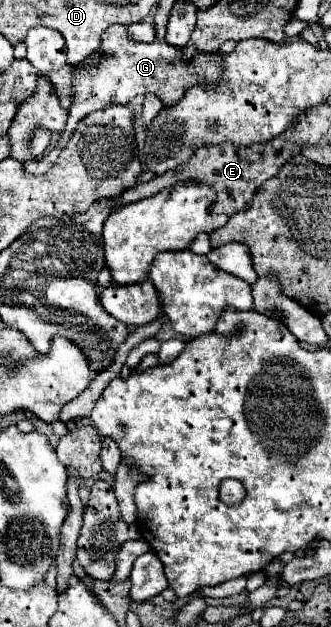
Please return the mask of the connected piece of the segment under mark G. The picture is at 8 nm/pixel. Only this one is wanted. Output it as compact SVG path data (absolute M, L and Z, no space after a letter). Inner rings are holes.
M110 25L100 37L102 61L74 67L74 85L70 89L70 95L72 95L74 101L72 101L70 111L68 111L66 129L62 131L58 143L52 147L48 157L44 157L40 163L30 163L30 161L22 163L28 173L32 173L32 175L46 173L52 167L52 163L56 161L56 155L68 143L68 139L70 139L74 127L78 125L78 121L84 115L92 113L92 111L100 111L100 109L106 109L106 107L118 105L118 103L126 105L126 103L130 103L130 99L147 93L156 93L156 95L162 97L164 105L172 105L178 99L182 99L186 89L190 89L194 85L200 85L204 81L208 81L208 83L220 81L222 55L218 55L218 53L202 53L194 61L182 61L180 59L182 49L172 47L166 41L134 43L128 37L126 29L128 29L126 25Z

